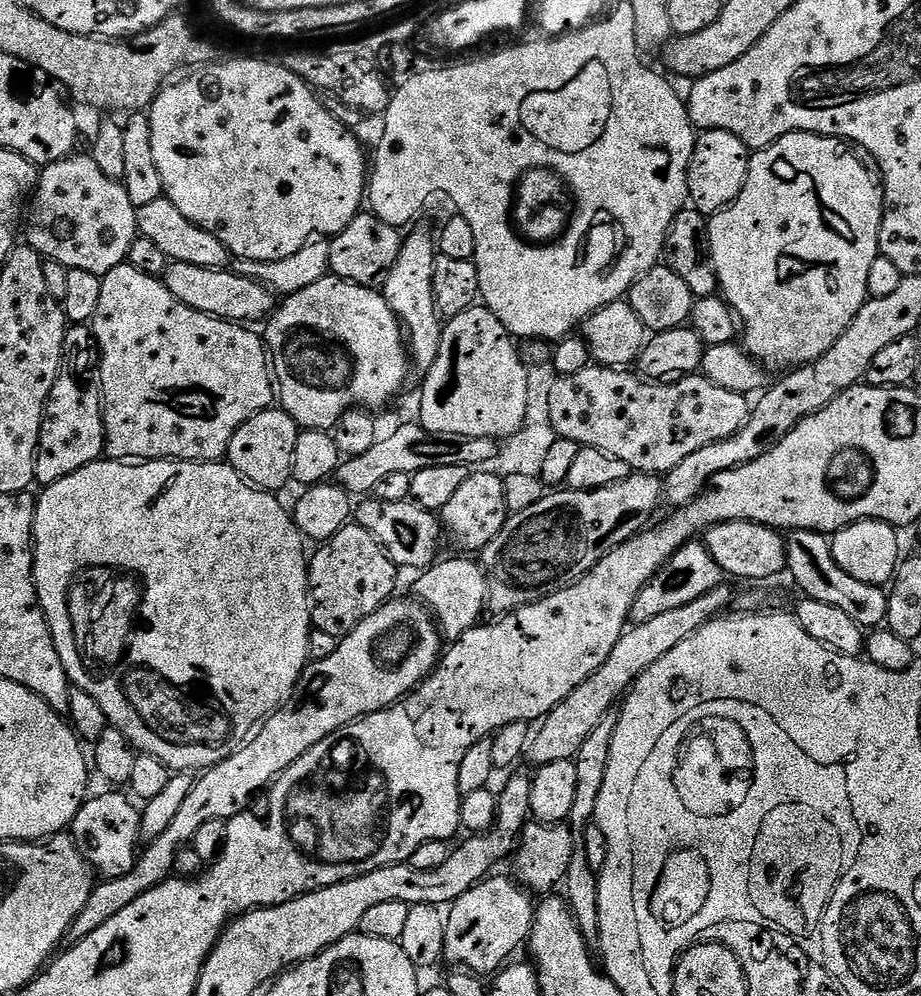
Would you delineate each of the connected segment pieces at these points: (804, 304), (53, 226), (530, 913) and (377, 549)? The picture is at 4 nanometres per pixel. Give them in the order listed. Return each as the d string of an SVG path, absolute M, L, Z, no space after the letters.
M791 132L782 137L781 140L776 140L770 147L761 148L748 161L748 177L744 183L744 189L738 194L738 198L733 204L715 213L708 222L708 251L712 253L712 265L716 271L716 282L718 285L719 295L724 297L725 302L730 305L742 325L742 347L745 352L754 360L759 360L762 364L776 368L784 368L780 370L791 370L800 367L801 364L812 364L818 358L822 358L822 354L826 354L826 350L830 350L830 346L834 346L834 342L838 342L838 338L850 326L850 322L854 322L854 318L858 314L858 310L862 310L862 306L870 297L866 290L866 281L870 275L870 266L874 263L874 258L880 255L880 227L884 221L884 189L878 183L877 177L871 176L868 173L868 168L851 152L853 149L849 147L845 141L835 136L815 136L813 132Z
M73 154L64 160L43 165L36 181L36 191L26 212L26 232L27 228L27 247L66 269L90 270L90 274L101 278L127 261L130 246L138 235L136 207L130 202L130 194L126 194L121 181L106 178L106 174L98 170L98 162L94 162L88 154Z
M489 875L475 884L462 898L447 909L444 929L443 963L461 964L461 969L472 974L496 974L513 959L516 947L523 945L532 935L532 923L536 917L533 897L515 879Z
M350 522L334 538L323 541L316 553L311 553L308 565L308 594L310 597L310 607L312 609L312 626L318 631L326 631L336 637L343 638L349 636L374 610L382 607L387 600L393 599L396 592L396 572L398 565L388 556L388 551L370 534L361 528L359 524Z

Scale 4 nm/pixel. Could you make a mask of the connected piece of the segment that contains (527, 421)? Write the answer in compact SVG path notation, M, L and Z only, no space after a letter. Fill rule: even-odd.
M547 365L529 369L526 392L526 418L523 420L523 425L518 434L509 437L503 443L494 458L478 464L476 466L477 471L494 474L502 478L511 475L540 476L543 460L547 457L547 452L550 451L558 438L553 428L553 422L550 419L550 393L554 390L556 377L555 371Z

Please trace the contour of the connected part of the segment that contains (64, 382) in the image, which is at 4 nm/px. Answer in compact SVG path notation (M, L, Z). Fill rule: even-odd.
M88 324L69 327L64 339L64 365L60 368L44 407L40 441L36 451L36 484L47 486L82 470L104 456L104 396L100 393L100 353L96 336Z

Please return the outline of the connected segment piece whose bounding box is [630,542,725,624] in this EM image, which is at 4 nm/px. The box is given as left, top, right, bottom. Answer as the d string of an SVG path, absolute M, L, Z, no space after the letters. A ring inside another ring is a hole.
M703 542L684 544L656 571L654 578L650 578L646 586L642 586L642 594L634 598L631 623L650 622L650 618L658 618L658 614L678 610L678 606L686 606L686 602L694 602L694 598L710 594L710 590L718 587L724 579L724 571L718 566L718 562L714 562L710 550Z

